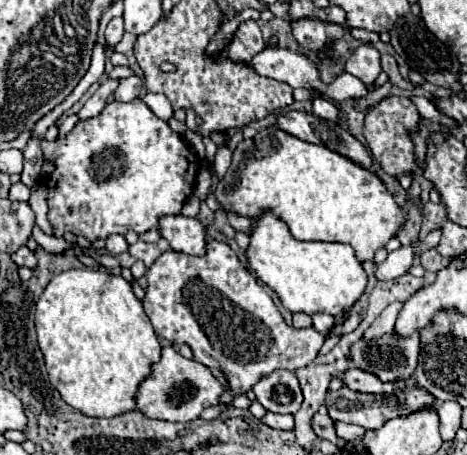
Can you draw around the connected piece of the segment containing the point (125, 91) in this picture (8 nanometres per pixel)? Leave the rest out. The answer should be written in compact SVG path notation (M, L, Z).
M132 75L132 77L128 77L128 79L120 79L118 89L114 91L114 99L116 99L116 101L132 101L132 99L138 97L140 89L142 89L140 77Z

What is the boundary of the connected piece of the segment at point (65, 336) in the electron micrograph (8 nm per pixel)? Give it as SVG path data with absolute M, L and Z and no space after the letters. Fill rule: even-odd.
M84 267L56 275L36 305L36 337L48 379L60 397L88 417L136 411L136 391L160 359L160 343L140 299L124 277Z

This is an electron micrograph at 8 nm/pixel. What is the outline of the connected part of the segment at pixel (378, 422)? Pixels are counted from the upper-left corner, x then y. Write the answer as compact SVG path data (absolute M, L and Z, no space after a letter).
M412 381L412 387L400 395L364 395L364 393L354 393L350 391L348 387L342 387L340 391L328 391L326 393L326 409L328 409L328 415L334 419L334 421L344 421L344 423L356 423L356 425L362 425L364 429L378 429L382 427L382 423L386 419L392 419L392 417L400 417L400 415L408 415L416 409L422 409L426 405L434 405L436 399L420 389L418 385L414 385Z

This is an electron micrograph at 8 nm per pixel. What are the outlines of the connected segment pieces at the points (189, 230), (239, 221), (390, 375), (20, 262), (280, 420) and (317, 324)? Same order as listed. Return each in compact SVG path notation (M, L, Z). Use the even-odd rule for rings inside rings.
M164 215L160 217L158 231L174 251L188 255L206 253L206 231L198 219L190 219L184 215Z
M228 213L228 221L230 221L230 225L236 229L236 231L240 231L240 233L246 233L246 235L252 235L252 221L250 219L246 219L246 217L240 217L240 215L236 215L236 213Z
M388 333L374 341L356 341L350 347L350 359L364 371L378 375L382 381L410 379L420 351L418 335L396 337Z
M20 247L16 253L10 255L12 261L18 265L18 267L30 267L30 269L36 269L36 257L34 253L28 249L28 247Z
M268 411L264 417L262 417L262 423L272 427L272 429L294 429L294 417L292 415L276 415L272 411Z
M316 313L312 315L314 321L314 329L320 333L328 333L334 327L334 317L332 315L324 315L324 313Z

